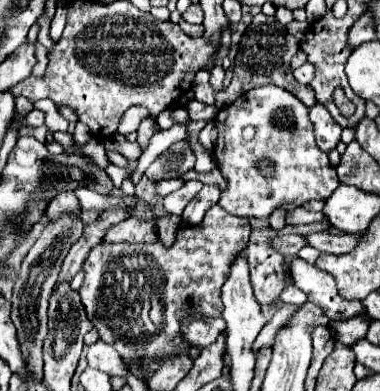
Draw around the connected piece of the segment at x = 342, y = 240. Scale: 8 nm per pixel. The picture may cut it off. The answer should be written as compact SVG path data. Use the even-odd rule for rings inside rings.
M316 232L316 234L308 234L304 236L306 244L316 248L318 252L330 252L330 254L344 254L354 250L354 238L358 238L358 234L330 234L330 232Z

